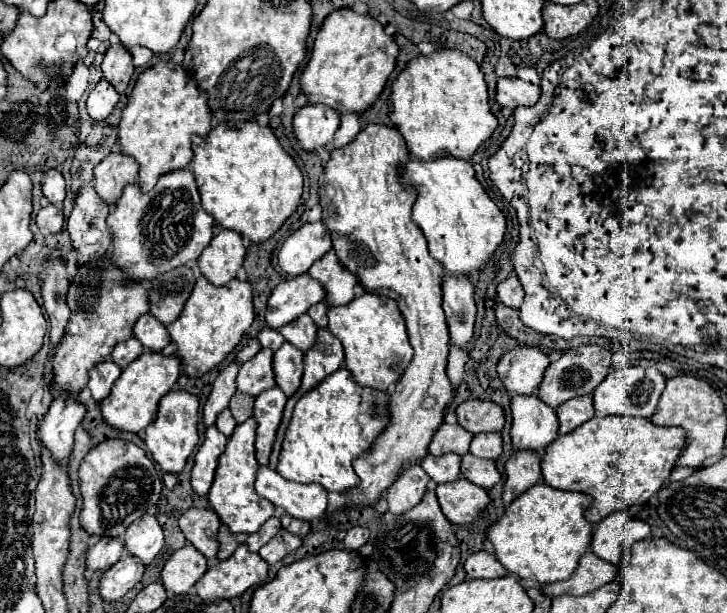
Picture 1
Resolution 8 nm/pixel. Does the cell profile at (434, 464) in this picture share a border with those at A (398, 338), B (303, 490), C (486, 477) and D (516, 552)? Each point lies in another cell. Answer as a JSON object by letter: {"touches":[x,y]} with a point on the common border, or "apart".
{"A":"apart","B":"apart","C":{"touches":[460,467]},"D":"apart"}

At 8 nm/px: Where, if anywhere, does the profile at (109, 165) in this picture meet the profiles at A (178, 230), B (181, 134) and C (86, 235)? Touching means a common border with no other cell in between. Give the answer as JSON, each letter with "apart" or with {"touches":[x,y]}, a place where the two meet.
{"A":{"touches":[122,193]},"B":{"touches":[136,162]},"C":{"touches":[99,196]}}

